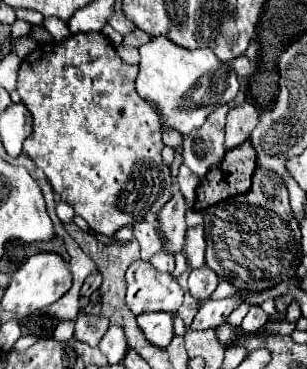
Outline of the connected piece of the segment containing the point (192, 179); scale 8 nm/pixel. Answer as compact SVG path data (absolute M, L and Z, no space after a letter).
M182 165L180 167L180 171L178 171L178 187L180 187L180 193L184 195L184 199L186 199L186 203L188 205L192 205L194 203L194 199L196 199L196 187L198 187L198 183L200 183L200 179L186 167L186 165Z

